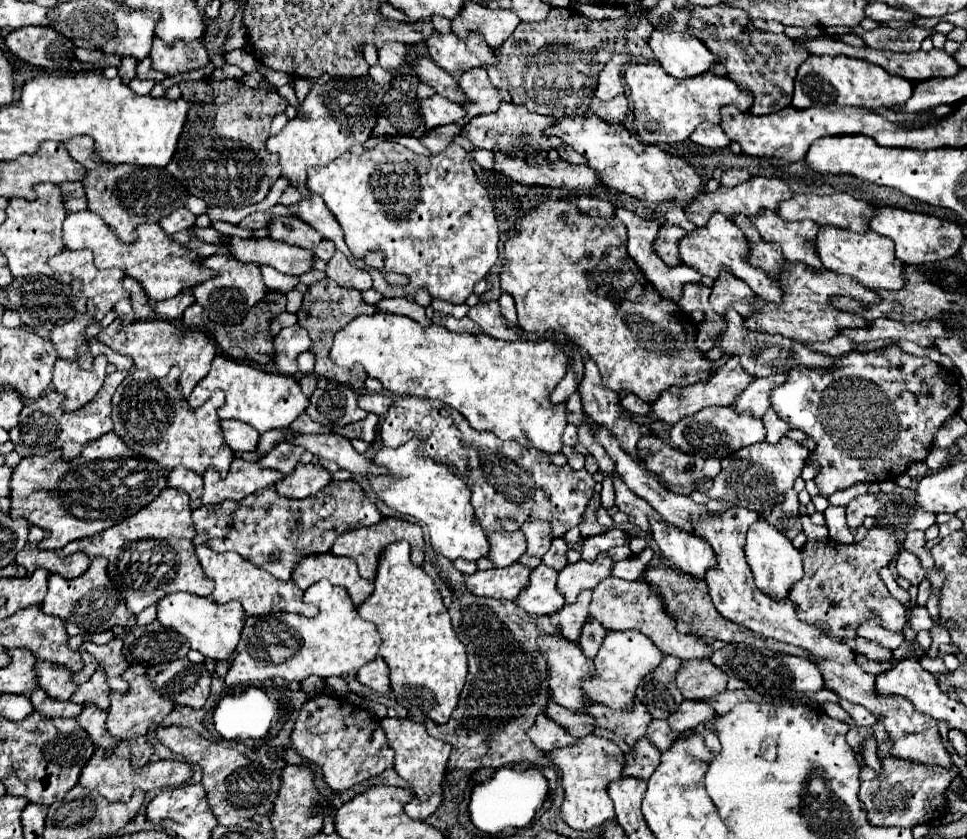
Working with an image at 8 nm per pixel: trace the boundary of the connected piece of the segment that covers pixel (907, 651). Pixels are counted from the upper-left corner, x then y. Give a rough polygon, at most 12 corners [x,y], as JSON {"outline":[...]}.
{"outline":[[903,642],[892,651],[896,660],[923,658],[927,650],[919,642]]}

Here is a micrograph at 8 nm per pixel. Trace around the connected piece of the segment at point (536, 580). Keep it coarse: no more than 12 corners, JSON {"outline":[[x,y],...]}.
{"outline":[[545,564],[533,570],[517,606],[549,616],[565,606],[557,592],[557,570]]}

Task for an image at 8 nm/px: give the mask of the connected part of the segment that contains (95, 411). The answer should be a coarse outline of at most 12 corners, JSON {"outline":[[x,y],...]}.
{"outline":[[109,374],[73,412],[61,392],[29,400],[9,432],[21,456],[61,448],[63,460],[113,430]]}

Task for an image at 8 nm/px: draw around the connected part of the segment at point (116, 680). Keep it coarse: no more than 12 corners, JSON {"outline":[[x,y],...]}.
{"outline":[[123,640],[105,646],[85,642],[81,648],[99,660],[113,690],[127,692],[121,674],[129,668],[121,654]]}

